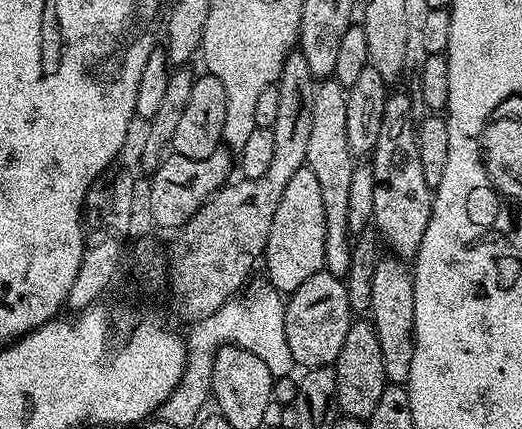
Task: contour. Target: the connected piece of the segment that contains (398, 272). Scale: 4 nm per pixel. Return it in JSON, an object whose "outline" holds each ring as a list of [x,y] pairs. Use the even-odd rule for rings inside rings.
{"outline":[[[392,256],[379,257],[376,276],[372,276],[372,304],[368,318],[376,328],[376,340],[380,340],[387,383],[409,383],[414,351],[414,276],[405,261]]]}

